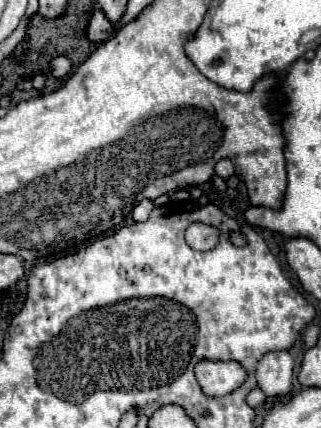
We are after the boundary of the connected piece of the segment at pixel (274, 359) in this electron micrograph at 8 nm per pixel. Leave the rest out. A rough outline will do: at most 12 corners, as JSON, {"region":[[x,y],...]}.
{"region":[[267,353],[255,369],[267,397],[293,389],[293,357]]}

